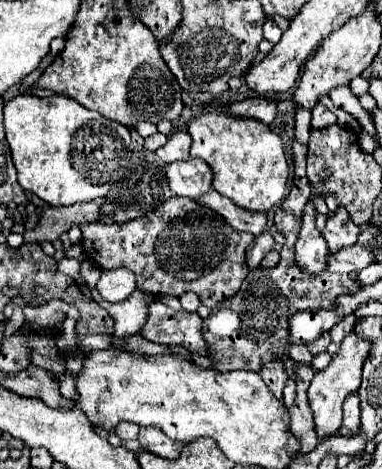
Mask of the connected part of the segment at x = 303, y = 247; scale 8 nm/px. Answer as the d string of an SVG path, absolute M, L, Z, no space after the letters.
M311 204L305 206L305 216L299 232L299 240L295 244L295 262L311 276L323 274L327 270L327 242L321 232L315 228L315 208Z

